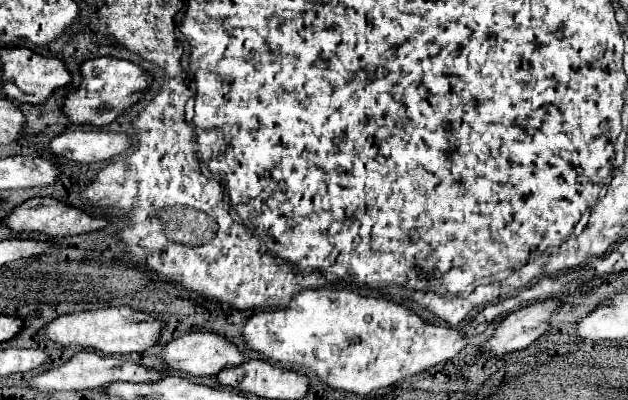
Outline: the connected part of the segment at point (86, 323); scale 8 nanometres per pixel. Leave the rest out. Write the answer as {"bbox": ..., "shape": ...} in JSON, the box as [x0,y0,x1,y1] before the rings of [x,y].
{"bbox":[37,307,161,355],"shape":[[[109,307],[109,309],[97,309],[97,311],[81,311],[81,313],[69,313],[61,315],[53,321],[49,321],[43,329],[37,331],[37,337],[51,339],[59,345],[79,345],[83,349],[93,349],[101,355],[121,355],[121,353],[143,353],[155,341],[159,339],[161,323],[155,321],[151,315],[135,311],[131,307]]]}

